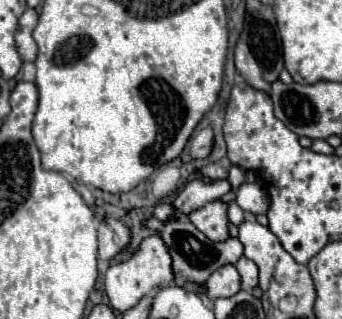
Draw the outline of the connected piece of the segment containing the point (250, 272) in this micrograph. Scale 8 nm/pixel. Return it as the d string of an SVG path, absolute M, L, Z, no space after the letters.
M240 258L236 264L236 270L240 272L240 282L242 282L242 290L246 292L252 292L254 286L258 286L258 266L248 260L248 258Z

